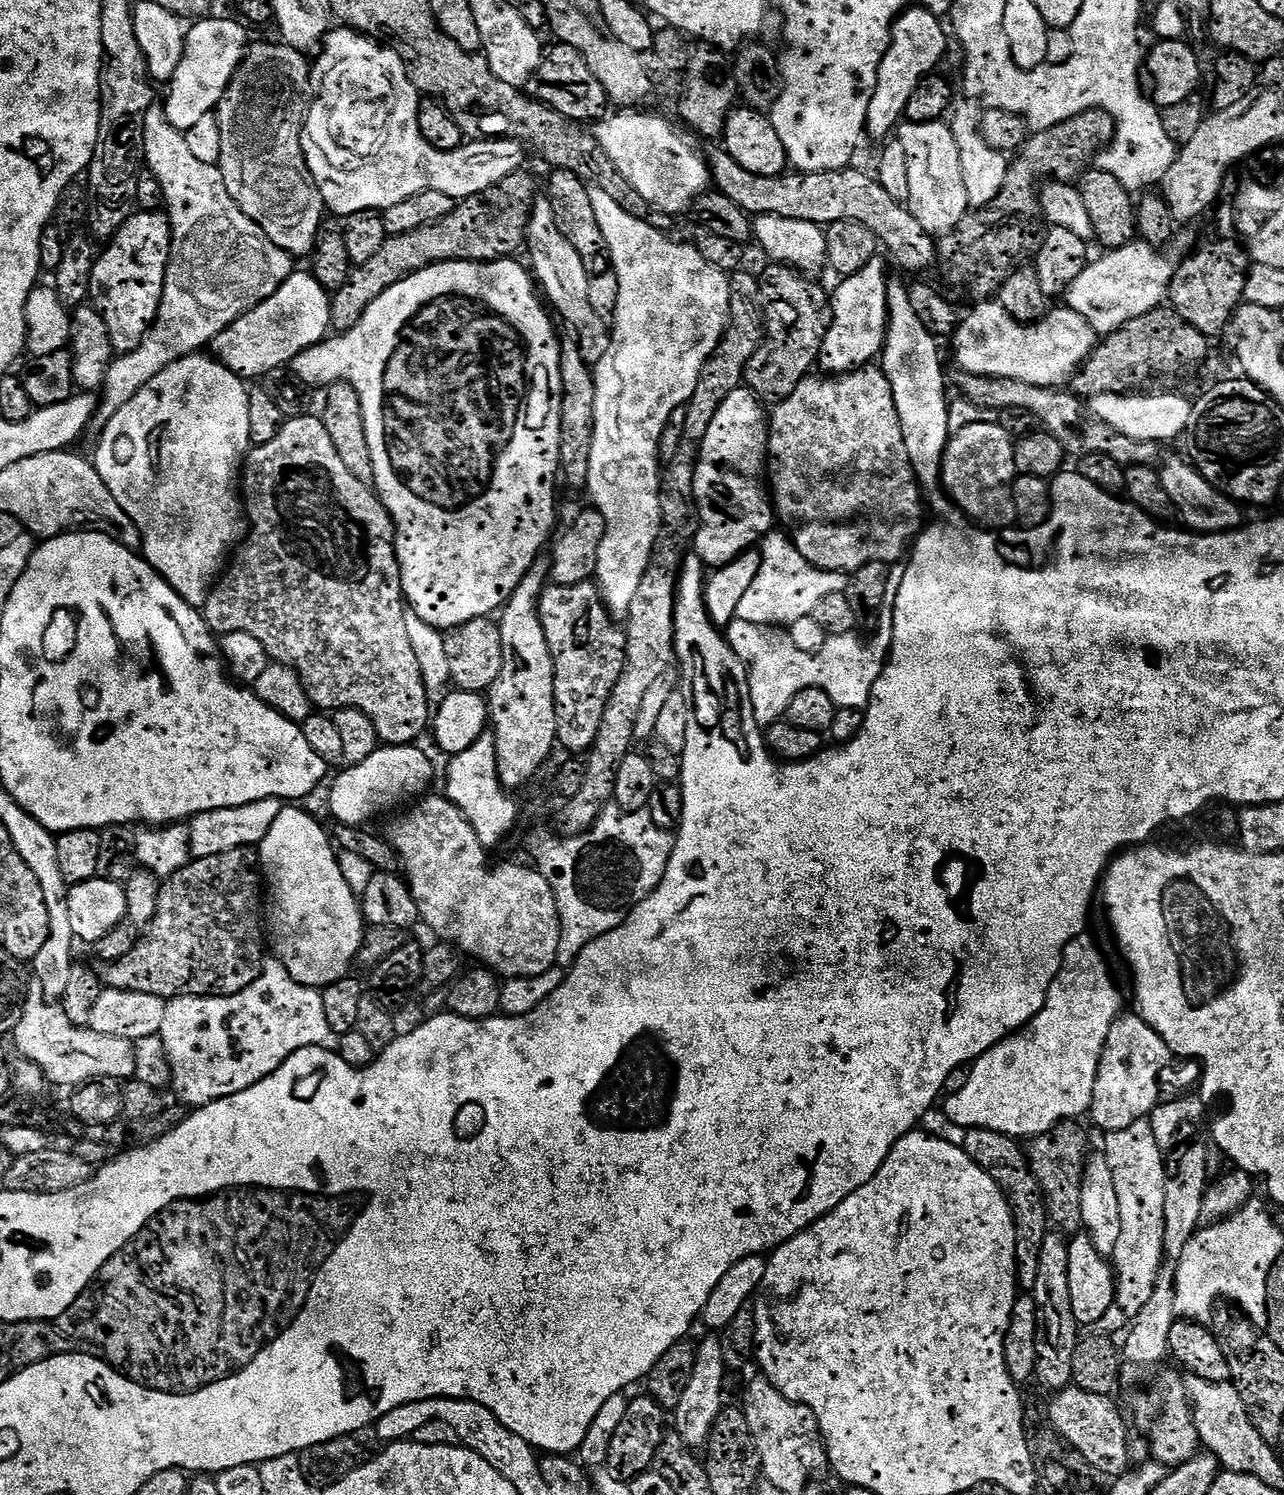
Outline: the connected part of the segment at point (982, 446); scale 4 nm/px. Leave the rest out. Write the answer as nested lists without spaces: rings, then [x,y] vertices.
[[[1000,423],[971,424],[962,430],[952,432],[948,437],[948,445],[944,451],[944,465],[940,467],[943,491],[952,495],[952,500],[961,508],[969,521],[988,530],[1008,530],[1016,524],[1016,507],[1012,487],[1017,478],[1014,464],[1014,437]]]

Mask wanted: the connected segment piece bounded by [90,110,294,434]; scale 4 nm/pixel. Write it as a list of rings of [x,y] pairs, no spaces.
[[[153,110],[146,114],[144,162],[147,171],[153,172],[162,186],[166,212],[172,221],[172,249],[164,279],[164,297],[156,320],[144,335],[142,343],[130,352],[117,355],[108,368],[102,399],[90,427],[96,434],[103,432],[110,418],[114,418],[114,414],[118,414],[118,410],[122,410],[122,406],[126,406],[126,402],[130,402],[130,398],[134,398],[134,394],[150,382],[150,378],[162,374],[166,366],[207,349],[216,336],[221,335],[240,316],[270,298],[294,272],[293,257],[274,246],[264,231],[241,210],[238,202],[230,198],[230,190],[226,190],[219,167],[202,162],[195,156],[190,150],[187,135],[168,121],[167,111]]]

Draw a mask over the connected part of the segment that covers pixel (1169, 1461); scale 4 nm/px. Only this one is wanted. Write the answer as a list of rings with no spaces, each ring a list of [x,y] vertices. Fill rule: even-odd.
[[[1179,1371],[1176,1372],[1162,1373],[1132,1404],[1132,1412],[1136,1415],[1139,1426],[1148,1428],[1151,1459],[1167,1466],[1185,1464],[1197,1455],[1201,1447],[1200,1435],[1192,1417],[1192,1404],[1188,1400],[1188,1391],[1184,1385],[1184,1376]]]

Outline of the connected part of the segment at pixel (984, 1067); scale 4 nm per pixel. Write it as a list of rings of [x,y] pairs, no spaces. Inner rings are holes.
[[[1085,934],[1074,938],[1064,947],[1064,965],[1048,991],[1042,1010],[1019,1032],[1013,1032],[986,1050],[971,1065],[966,1086],[958,1094],[943,1101],[942,1110],[964,1129],[985,1128],[1013,1138],[1031,1138],[1049,1132],[1054,1125],[1065,1120],[1076,1120],[1092,1107],[1094,1082],[1100,1055],[1106,1046],[1110,1026],[1121,1015],[1120,992],[1116,980],[1108,969],[1104,952]]]

